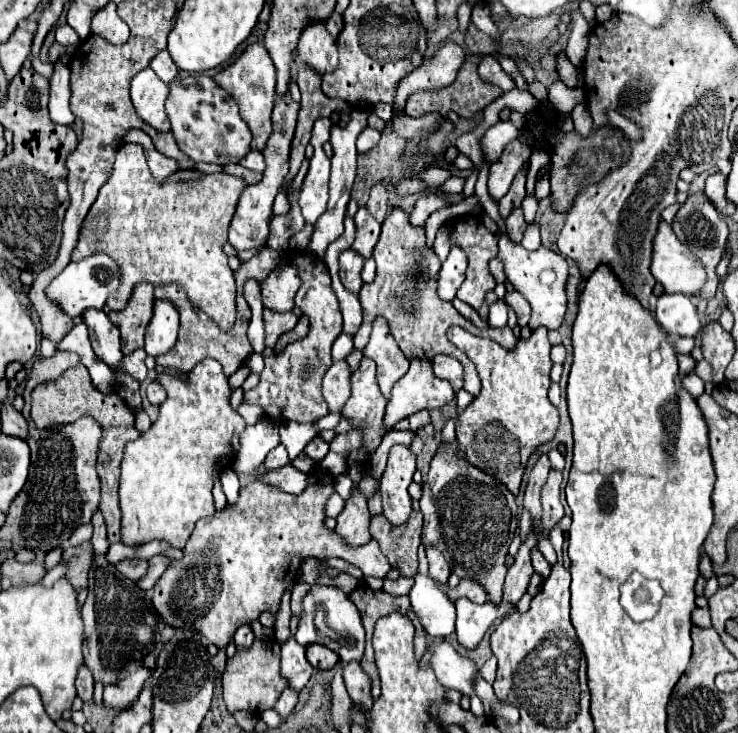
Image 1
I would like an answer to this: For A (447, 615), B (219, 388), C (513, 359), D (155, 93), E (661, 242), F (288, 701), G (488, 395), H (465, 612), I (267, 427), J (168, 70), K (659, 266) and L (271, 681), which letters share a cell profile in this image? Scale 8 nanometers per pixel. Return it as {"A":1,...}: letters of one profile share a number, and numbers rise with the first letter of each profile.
{"A":1,"B":2,"C":3,"D":4,"E":5,"F":6,"G":3,"H":7,"I":8,"J":9,"K":5,"L":10}

